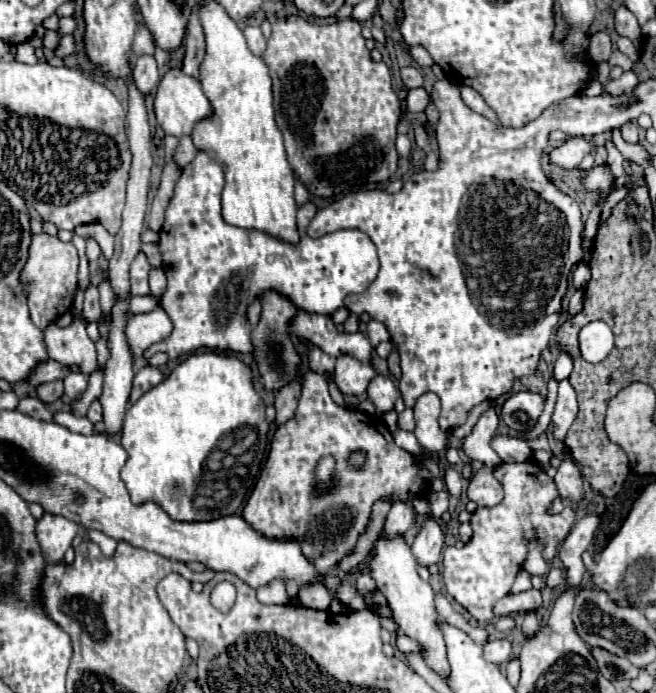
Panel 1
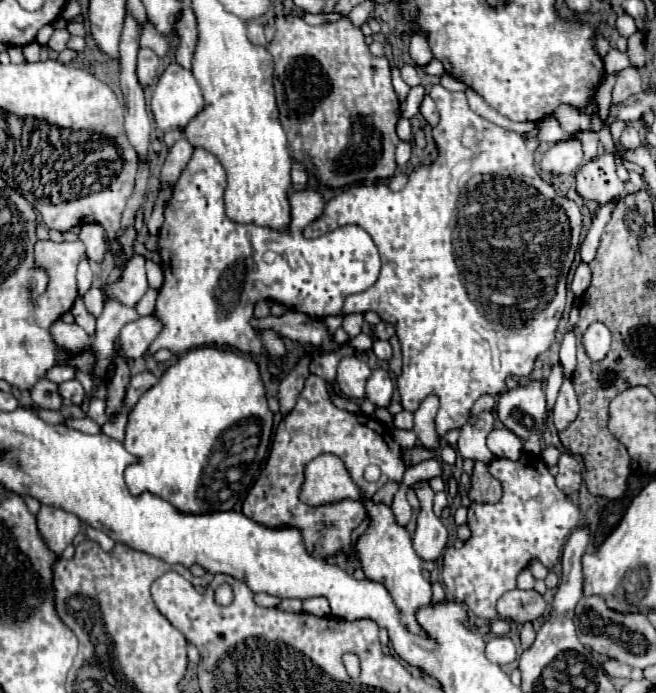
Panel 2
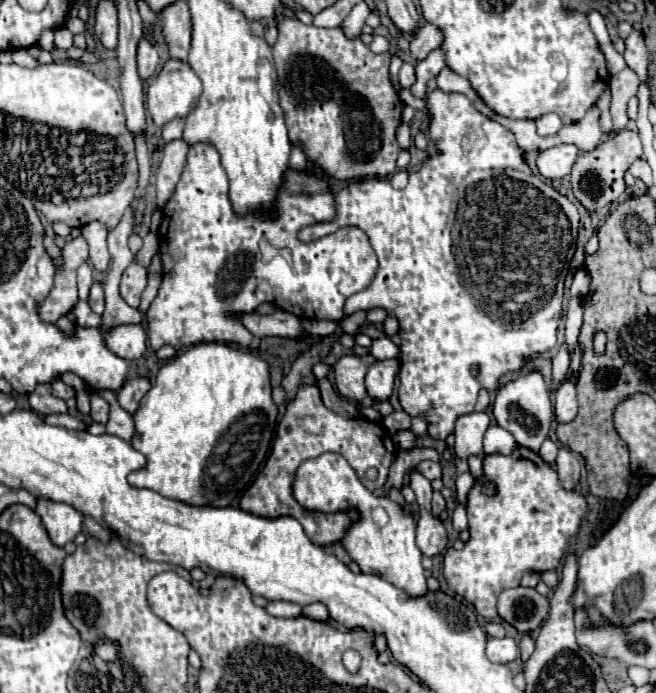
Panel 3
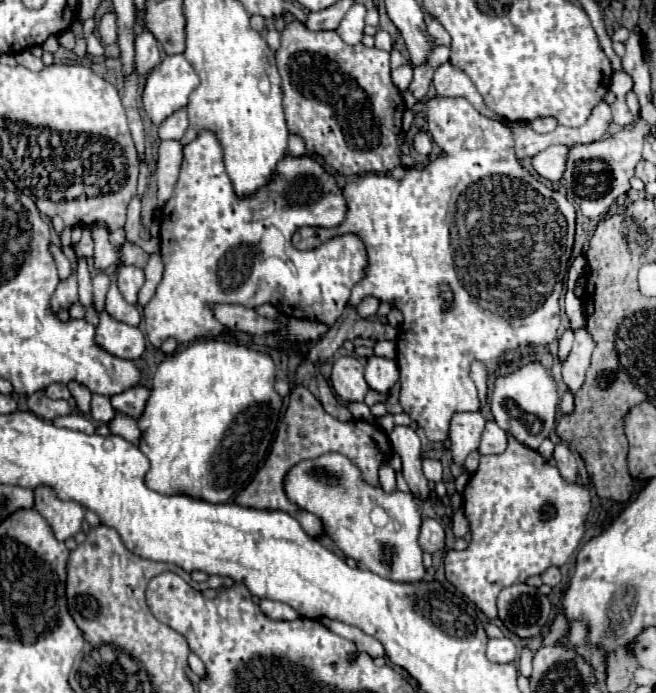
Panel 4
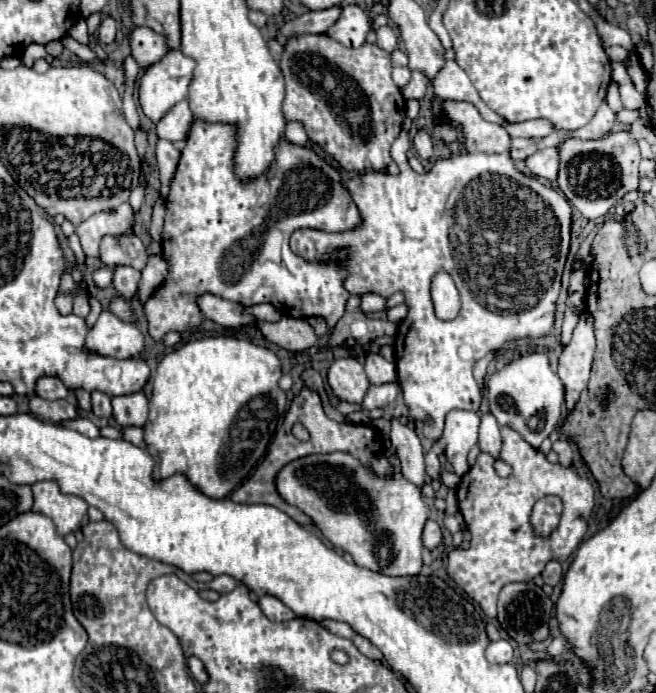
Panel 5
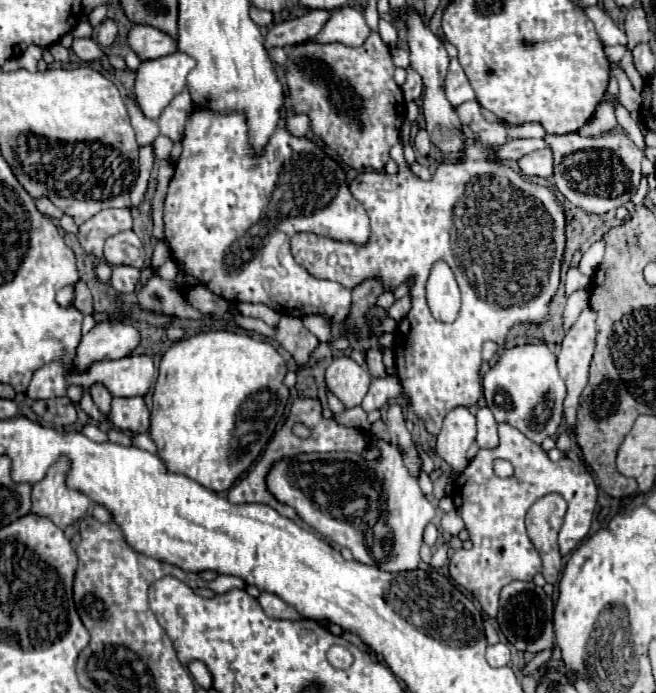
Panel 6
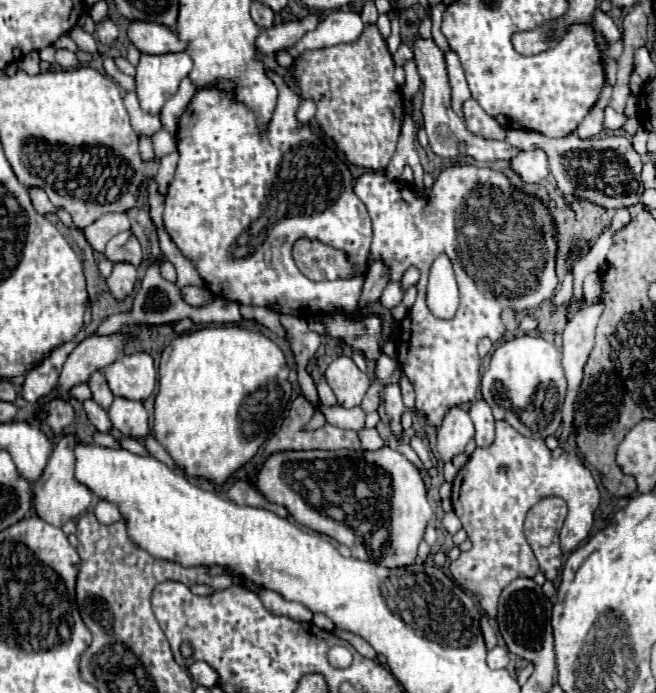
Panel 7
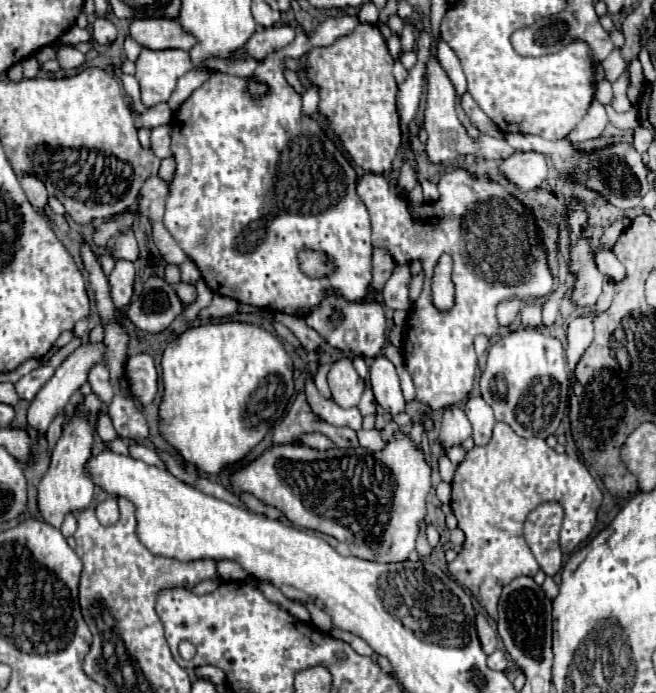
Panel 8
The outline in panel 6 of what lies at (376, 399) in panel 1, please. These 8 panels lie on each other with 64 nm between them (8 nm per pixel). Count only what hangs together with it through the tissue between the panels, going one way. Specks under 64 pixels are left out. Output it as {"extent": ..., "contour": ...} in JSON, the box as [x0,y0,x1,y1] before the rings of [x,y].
{"extent":[366,350,388,378],"contour":[[[368,350],[366,364],[368,364],[368,372],[370,372],[372,378],[386,378],[388,376],[388,372],[384,368],[384,362],[382,362],[382,352],[380,350]]]}

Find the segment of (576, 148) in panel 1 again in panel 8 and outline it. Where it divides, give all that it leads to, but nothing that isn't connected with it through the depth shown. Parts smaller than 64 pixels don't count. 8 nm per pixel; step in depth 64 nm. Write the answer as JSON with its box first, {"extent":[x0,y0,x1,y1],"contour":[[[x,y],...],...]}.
{"extent":[500,152,548,190],"contour":[[[516,152],[502,162],[500,172],[510,178],[518,188],[532,190],[548,174],[546,156],[538,152]]]}

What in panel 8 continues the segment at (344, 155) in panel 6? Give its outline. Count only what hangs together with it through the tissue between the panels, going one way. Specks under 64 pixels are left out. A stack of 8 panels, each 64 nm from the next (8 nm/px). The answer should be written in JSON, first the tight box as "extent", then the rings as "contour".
{"extent":[304,24,400,174],"contour":[[[360,24],[354,30],[354,34],[340,38],[332,46],[312,48],[306,56],[306,68],[304,68],[310,84],[320,88],[318,110],[328,120],[330,130],[342,140],[342,146],[360,168],[376,174],[388,174],[392,170],[392,160],[400,144],[400,118],[396,110],[398,86],[392,76],[392,66],[394,66],[394,58],[390,56],[386,48],[386,40],[380,34],[378,26]]]}

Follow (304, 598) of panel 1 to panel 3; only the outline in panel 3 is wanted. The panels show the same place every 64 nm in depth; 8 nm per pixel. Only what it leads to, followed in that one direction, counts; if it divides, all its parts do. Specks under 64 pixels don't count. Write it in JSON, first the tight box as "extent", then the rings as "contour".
{"extent":[302,604,328,620],"contour":[[[306,604],[302,610],[304,616],[312,618],[312,620],[328,620],[328,608],[324,608],[324,604]]]}

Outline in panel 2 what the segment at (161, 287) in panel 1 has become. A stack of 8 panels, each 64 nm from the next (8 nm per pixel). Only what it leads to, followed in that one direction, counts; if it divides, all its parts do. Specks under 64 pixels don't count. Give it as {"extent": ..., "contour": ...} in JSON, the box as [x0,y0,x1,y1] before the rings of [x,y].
{"extent":[146,262,164,290],"contour":[[[146,262],[146,270],[148,270],[148,284],[152,290],[160,290],[162,288],[162,282],[164,282],[164,276],[162,276],[162,268],[154,262]]]}

